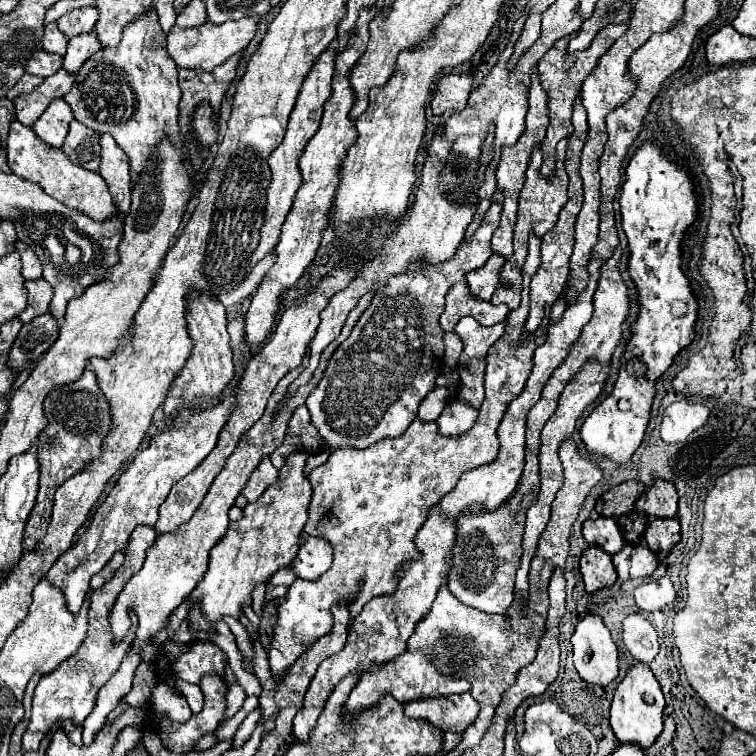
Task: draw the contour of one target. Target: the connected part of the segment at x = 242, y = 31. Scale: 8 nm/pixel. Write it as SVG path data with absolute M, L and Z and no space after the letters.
M244 17L240 21L226 21L222 25L212 25L206 23L202 27L190 27L190 29L180 29L172 27L168 35L168 55L174 59L178 67L184 69L204 69L212 71L214 67L222 65L226 59L230 59L234 53L246 49L246 45L252 41L252 37L258 31L262 17Z

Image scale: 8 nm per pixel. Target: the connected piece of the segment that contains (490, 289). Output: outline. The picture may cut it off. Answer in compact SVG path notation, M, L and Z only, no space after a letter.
M492 253L490 259L484 263L484 267L480 267L476 271L470 271L468 277L466 277L466 281L470 285L472 295L476 295L476 297L480 297L484 301L490 301L490 297L496 291L498 275L500 275L500 269L502 269L504 263L506 263L504 255Z

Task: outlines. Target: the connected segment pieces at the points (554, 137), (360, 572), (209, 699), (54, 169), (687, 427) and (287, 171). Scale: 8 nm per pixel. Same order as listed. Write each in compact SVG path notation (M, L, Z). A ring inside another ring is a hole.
M608 23L604 29L598 31L598 35L594 37L592 45L584 51L578 51L578 53L572 53L568 55L568 45L570 39L574 35L568 35L558 39L548 51L546 55L540 59L538 63L538 71L540 71L540 79L542 79L542 87L546 89L548 93L548 107L550 107L550 127L546 131L546 137L544 137L544 143L540 143L542 147L542 153L544 153L544 163L540 167L540 173L546 175L546 177L552 177L554 175L554 161L556 161L556 143L564 137L570 137L574 127L572 127L572 107L574 107L574 101L580 93L580 85L584 83L584 79L588 77L588 73L592 73L592 69L596 67L596 63L600 61L600 57L612 47L612 43L624 35L628 29L628 23Z
M532 235L528 257L522 267L522 301L518 309L508 313L506 333L488 353L486 399L470 431L456 437L444 437L436 431L434 421L416 419L402 437L384 439L368 449L336 449L328 463L310 471L308 479L314 487L314 495L304 531L312 537L322 537L332 545L334 563L316 583L296 579L290 585L284 603L278 607L278 623L268 651L270 669L276 677L282 677L288 665L292 665L304 649L332 629L330 609L334 603L352 603L350 613L356 617L370 599L394 593L398 585L398 577L394 575L396 569L402 563L420 557L414 537L424 525L430 509L456 487L464 471L496 459L496 429L510 401L524 389L532 369L532 355L538 345L538 333L528 333L524 323L530 309L530 279L540 267L540 243L542 239Z
M204 675L200 679L200 689L204 695L204 707L198 715L192 715L186 723L170 721L166 715L160 715L154 721L156 735L160 737L164 749L172 753L188 753L192 745L206 733L212 733L224 719L226 711L226 691L228 685L220 675Z
M14 121L10 125L6 151L8 151L8 167L14 175L38 183L48 195L62 201L64 205L78 209L98 221L118 213L118 209L110 197L108 185L98 173L92 173L88 169L82 169L82 167L70 163L70 159L64 155L62 149L50 147L30 127L24 127L20 121Z
M676 401L664 411L660 437L666 443L686 441L690 433L694 433L698 427L702 427L708 421L708 415L710 415L710 409L702 403Z
M328 47L314 63L312 71L308 73L304 85L302 85L302 91L298 95L298 101L294 105L294 111L290 113L290 121L288 121L288 127L286 127L286 135L284 135L284 141L274 149L274 153L270 155L268 159L268 165L270 165L270 173L272 173L272 181L270 181L270 187L268 187L268 203L266 203L266 213L264 213L264 227L260 229L260 245L258 249L252 253L252 259L250 259L250 265L256 265L268 251L272 251L276 247L276 243L280 241L280 229L282 229L282 223L286 221L286 215L292 207L292 201L294 201L294 195L302 183L302 175L300 175L300 167L298 167L298 159L300 155L304 153L304 147L306 143L312 139L312 135L318 131L318 125L320 125L320 119L322 119L322 107L324 103L328 101L328 97L332 95L332 75L334 75L334 57L336 57L336 51L334 47Z

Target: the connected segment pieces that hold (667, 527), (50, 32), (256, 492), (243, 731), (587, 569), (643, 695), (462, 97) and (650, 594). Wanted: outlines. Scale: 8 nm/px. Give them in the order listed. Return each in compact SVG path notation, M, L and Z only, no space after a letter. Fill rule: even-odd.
M664 517L664 519L650 521L646 531L644 531L644 541L656 553L658 561L664 561L664 557L670 553L670 549L680 541L678 519L676 517Z
M48 23L48 25L44 27L42 51L64 55L64 53L66 53L66 45L68 45L68 39L60 33L60 29L56 27L56 23Z
M264 457L264 459L260 461L260 465L254 469L254 473L250 475L246 487L242 489L242 495L244 495L248 501L256 501L256 499L264 493L264 489L266 489L268 485L276 483L276 479L278 479L278 469L274 469L272 463L270 463L270 459Z
M256 707L256 709L242 721L242 725L238 727L238 731L236 731L236 735L234 735L234 747L240 747L240 745L250 737L250 733L252 733L254 727L258 725L258 721L260 721L260 707Z
M590 545L582 553L580 571L588 593L594 593L602 587L610 587L616 581L616 569L612 565L612 557L596 545Z
M634 663L616 687L610 707L610 725L616 733L616 739L620 743L638 743L640 747L650 747L662 733L662 709L664 695L652 669L646 663Z
M442 75L432 91L430 107L434 115L442 115L448 109L462 111L472 91L472 77L468 75Z
M664 575L658 581L650 581L650 583L640 585L634 591L634 597L636 597L636 605L642 611L652 613L652 611L660 611L666 605L670 605L676 599L676 591L674 591L674 585L672 585L670 577Z

